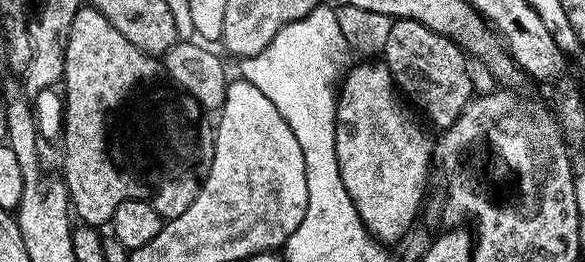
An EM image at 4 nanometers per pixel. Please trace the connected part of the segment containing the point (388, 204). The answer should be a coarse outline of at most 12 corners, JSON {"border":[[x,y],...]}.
{"border":[[380,60],[345,73],[338,172],[381,244],[412,226],[433,165]]}

